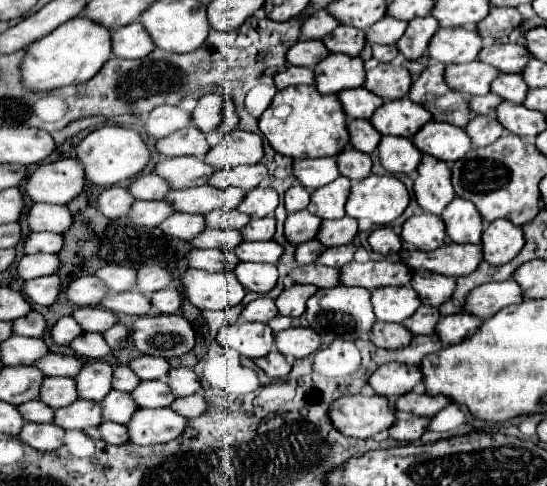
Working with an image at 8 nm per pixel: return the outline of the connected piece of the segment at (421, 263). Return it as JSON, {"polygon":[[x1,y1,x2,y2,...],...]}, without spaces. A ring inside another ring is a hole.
{"polygon":[[444,244,432,252,418,252,418,250,404,250,400,252,402,262,410,270,430,270,442,276,468,276,478,268,482,262,482,246,474,244]]}

